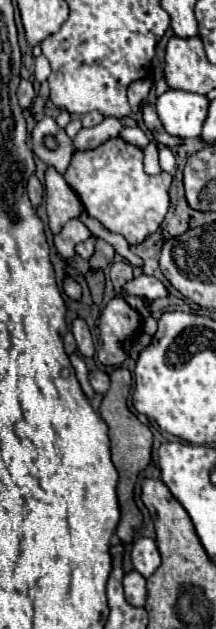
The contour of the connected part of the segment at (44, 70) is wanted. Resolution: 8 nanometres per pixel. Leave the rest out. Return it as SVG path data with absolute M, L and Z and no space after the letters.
M40 55L38 59L36 59L36 79L42 83L42 81L46 81L46 77L50 75L50 65L48 65L48 59L44 57L44 55Z

